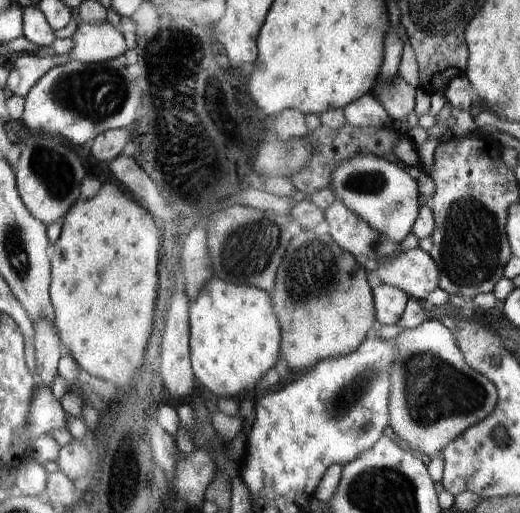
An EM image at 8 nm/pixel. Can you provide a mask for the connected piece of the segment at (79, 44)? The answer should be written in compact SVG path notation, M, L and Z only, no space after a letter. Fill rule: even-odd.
M109 21L102 25L90 25L82 22L74 35L75 48L59 58L59 65L75 60L82 63L102 63L123 58L129 46L120 31Z

